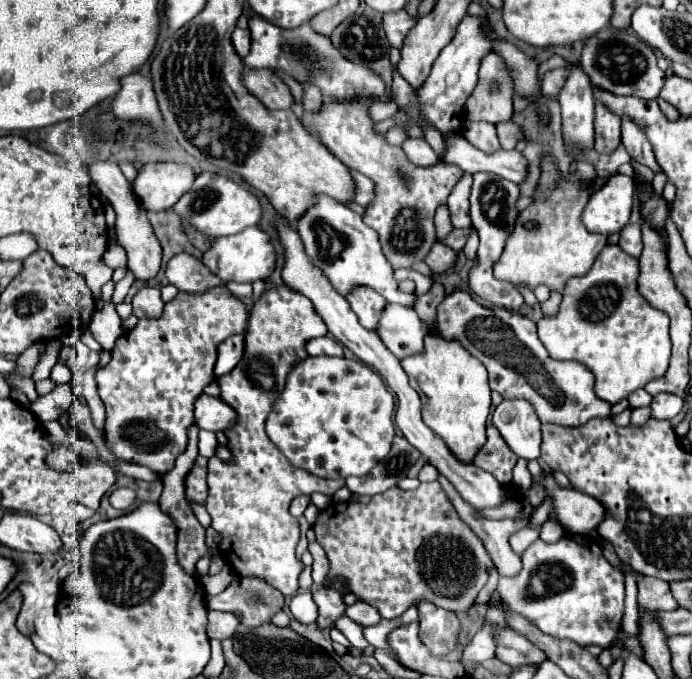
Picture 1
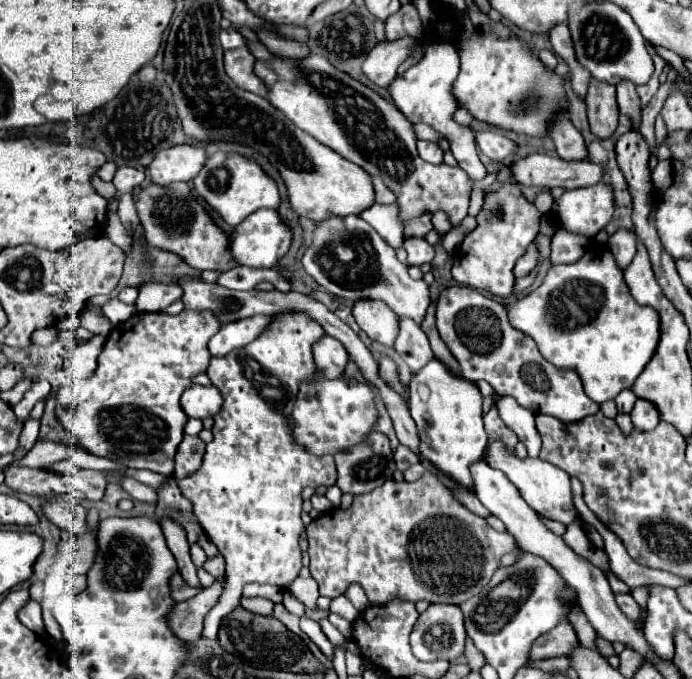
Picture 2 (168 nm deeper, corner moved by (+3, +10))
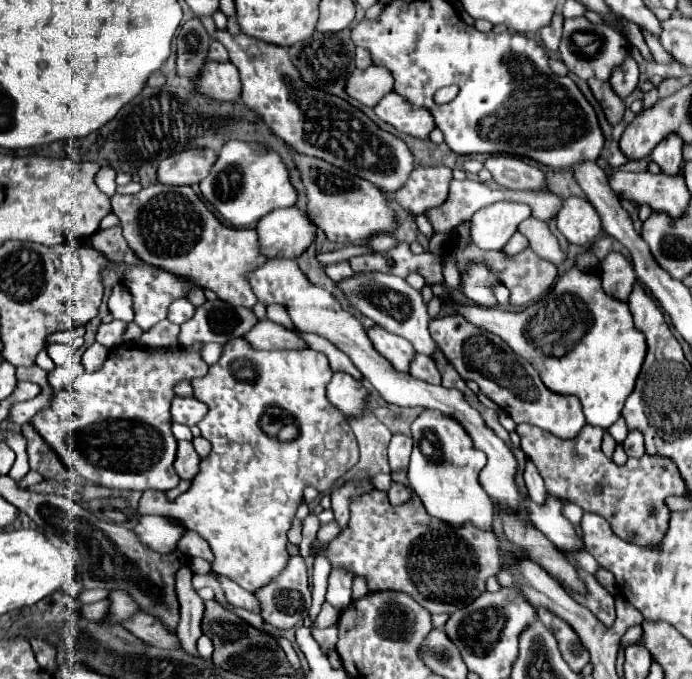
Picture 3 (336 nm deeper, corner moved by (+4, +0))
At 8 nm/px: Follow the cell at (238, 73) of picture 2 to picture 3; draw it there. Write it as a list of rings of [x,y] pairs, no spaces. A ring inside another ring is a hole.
[[[206,61],[206,67],[202,67],[202,75],[192,81],[192,87],[206,97],[218,101],[234,101],[240,97],[238,69],[232,63]]]

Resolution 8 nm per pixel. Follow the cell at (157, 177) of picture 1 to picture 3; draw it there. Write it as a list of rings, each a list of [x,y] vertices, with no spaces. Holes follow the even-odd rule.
[[[188,149],[188,151],[178,151],[170,157],[166,157],[160,163],[158,169],[158,181],[166,183],[166,185],[198,185],[212,169],[212,165],[216,163],[216,153],[210,149]]]

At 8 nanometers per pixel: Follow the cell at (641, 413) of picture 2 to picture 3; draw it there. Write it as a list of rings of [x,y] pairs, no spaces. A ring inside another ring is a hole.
[[[630,431],[622,445],[624,445],[624,451],[626,451],[628,457],[640,459],[644,455],[644,439],[642,439],[640,431]]]

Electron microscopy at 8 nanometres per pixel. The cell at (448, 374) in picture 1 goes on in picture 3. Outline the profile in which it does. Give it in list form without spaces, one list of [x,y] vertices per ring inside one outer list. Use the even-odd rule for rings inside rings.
[[[426,409],[412,423],[414,449],[408,467],[408,481],[412,491],[420,497],[424,509],[452,527],[472,523],[478,529],[492,529],[492,505],[494,501],[480,485],[480,471],[486,467],[486,453],[474,449],[470,435],[452,417],[444,417],[438,411]]]

